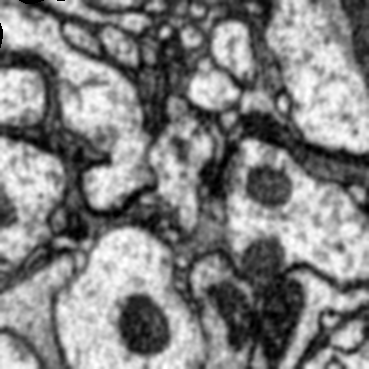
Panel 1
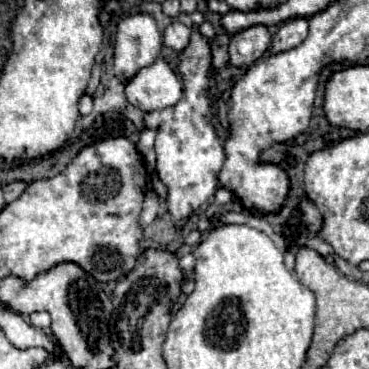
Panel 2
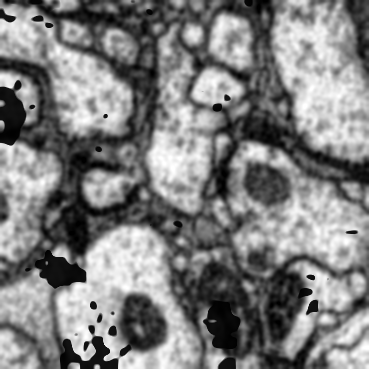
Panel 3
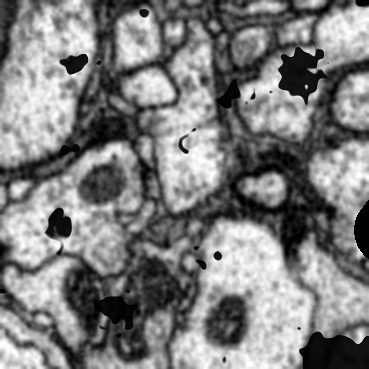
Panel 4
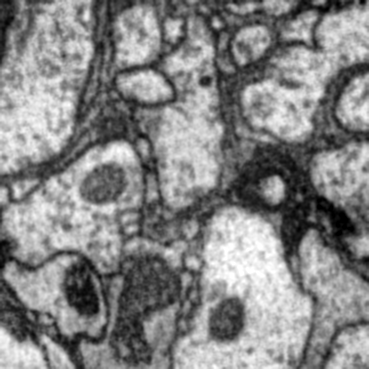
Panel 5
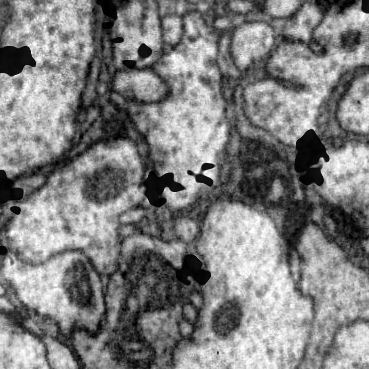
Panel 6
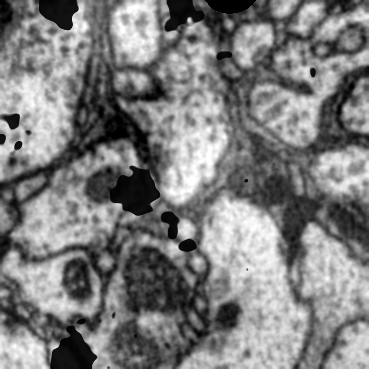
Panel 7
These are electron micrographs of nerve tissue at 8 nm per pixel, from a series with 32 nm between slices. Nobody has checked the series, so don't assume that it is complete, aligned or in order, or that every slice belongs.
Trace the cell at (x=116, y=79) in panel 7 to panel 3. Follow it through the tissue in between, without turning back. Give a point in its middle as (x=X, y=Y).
(x=216, y=88)

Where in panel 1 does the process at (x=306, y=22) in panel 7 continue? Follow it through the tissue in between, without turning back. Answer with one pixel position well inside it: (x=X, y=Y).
(x=76, y=34)

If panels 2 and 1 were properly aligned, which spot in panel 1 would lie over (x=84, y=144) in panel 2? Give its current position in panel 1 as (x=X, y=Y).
(x=284, y=144)

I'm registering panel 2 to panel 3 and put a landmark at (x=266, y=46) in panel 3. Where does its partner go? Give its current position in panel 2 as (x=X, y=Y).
(x=102, y=46)

